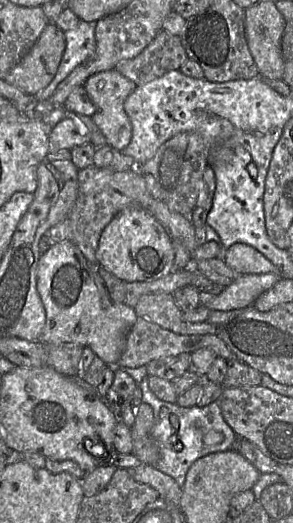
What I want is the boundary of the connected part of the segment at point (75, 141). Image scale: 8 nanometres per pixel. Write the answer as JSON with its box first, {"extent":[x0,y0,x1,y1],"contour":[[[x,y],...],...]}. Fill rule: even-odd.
{"extent":[49,116,91,150],"contour":[[[70,116],[54,122],[49,133],[49,150],[72,150],[74,147],[91,143],[88,128],[79,119]]]}

